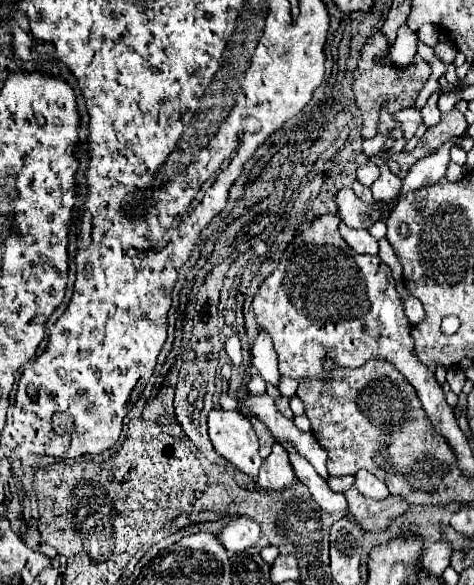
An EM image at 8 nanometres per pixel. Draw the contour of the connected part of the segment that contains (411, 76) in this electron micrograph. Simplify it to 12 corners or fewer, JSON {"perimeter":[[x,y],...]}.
{"perimeter":[[377,31],[353,73],[361,137],[377,135],[379,111],[411,107],[431,75],[415,55],[407,67],[389,61]]}

